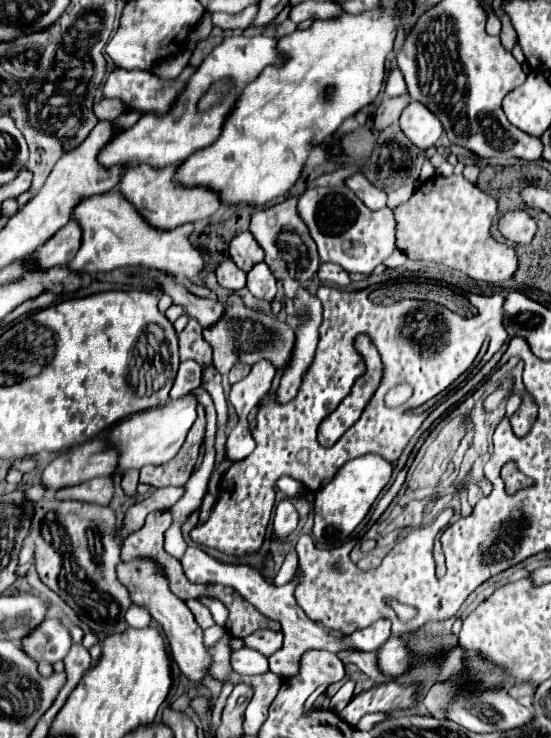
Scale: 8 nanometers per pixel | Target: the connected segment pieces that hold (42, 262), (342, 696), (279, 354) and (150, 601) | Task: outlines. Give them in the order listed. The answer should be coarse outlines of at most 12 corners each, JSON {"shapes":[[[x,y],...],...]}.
{"shapes":[[[69,221],[31,261],[23,273],[69,265],[81,247],[81,227]],[[349,680],[331,699],[331,709],[339,713],[354,697],[355,683]],[[229,295],[203,331],[215,369],[271,359],[285,367],[295,331]],[[155,559],[119,561],[133,603],[163,627],[179,669],[201,681],[203,629]]]}

